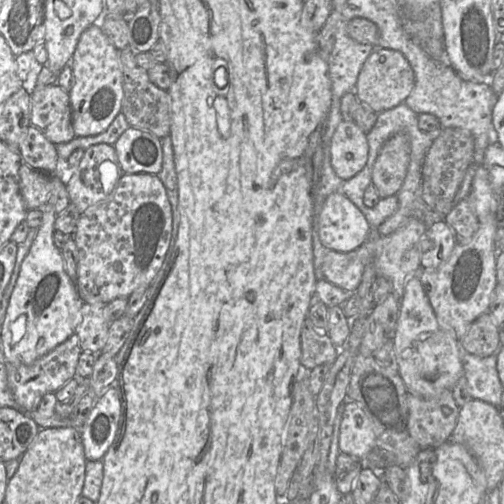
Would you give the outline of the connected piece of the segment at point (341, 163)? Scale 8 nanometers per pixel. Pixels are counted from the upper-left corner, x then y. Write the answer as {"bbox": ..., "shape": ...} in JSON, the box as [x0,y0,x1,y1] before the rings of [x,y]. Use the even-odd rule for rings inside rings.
{"bbox":[330,120,368,180],"shape":[[[342,120],[330,141],[330,160],[333,170],[343,180],[359,173],[368,159],[366,133],[355,121]]]}

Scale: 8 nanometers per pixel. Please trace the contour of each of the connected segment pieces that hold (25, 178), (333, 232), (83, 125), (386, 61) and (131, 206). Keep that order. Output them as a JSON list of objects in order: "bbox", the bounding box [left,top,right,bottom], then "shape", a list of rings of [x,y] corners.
[{"bbox":[19,162,53,209],"shape":[[[24,162],[19,169],[20,192],[28,209],[42,208],[53,189],[52,176],[39,172]]]},{"bbox":[316,191,372,252],"shape":[[[341,191],[330,194],[316,217],[321,243],[338,252],[351,252],[370,238],[372,227],[359,208]]]},{"bbox":[68,23,123,137],"shape":[[[94,23],[82,32],[70,66],[73,77],[68,92],[74,133],[77,137],[101,134],[121,112],[123,76],[118,49],[105,35],[99,24]]]},{"bbox":[354,48,414,113],"shape":[[[375,48],[360,70],[354,92],[360,102],[365,103],[374,112],[380,113],[404,103],[414,84],[414,71],[401,52],[388,48]]]},{"bbox":[73,173,172,304],"shape":[[[124,173],[110,195],[81,214],[73,235],[78,249],[76,287],[84,303],[108,304],[116,298],[128,298],[140,287],[149,286],[164,267],[172,227],[171,204],[159,177],[150,173]]]}]

